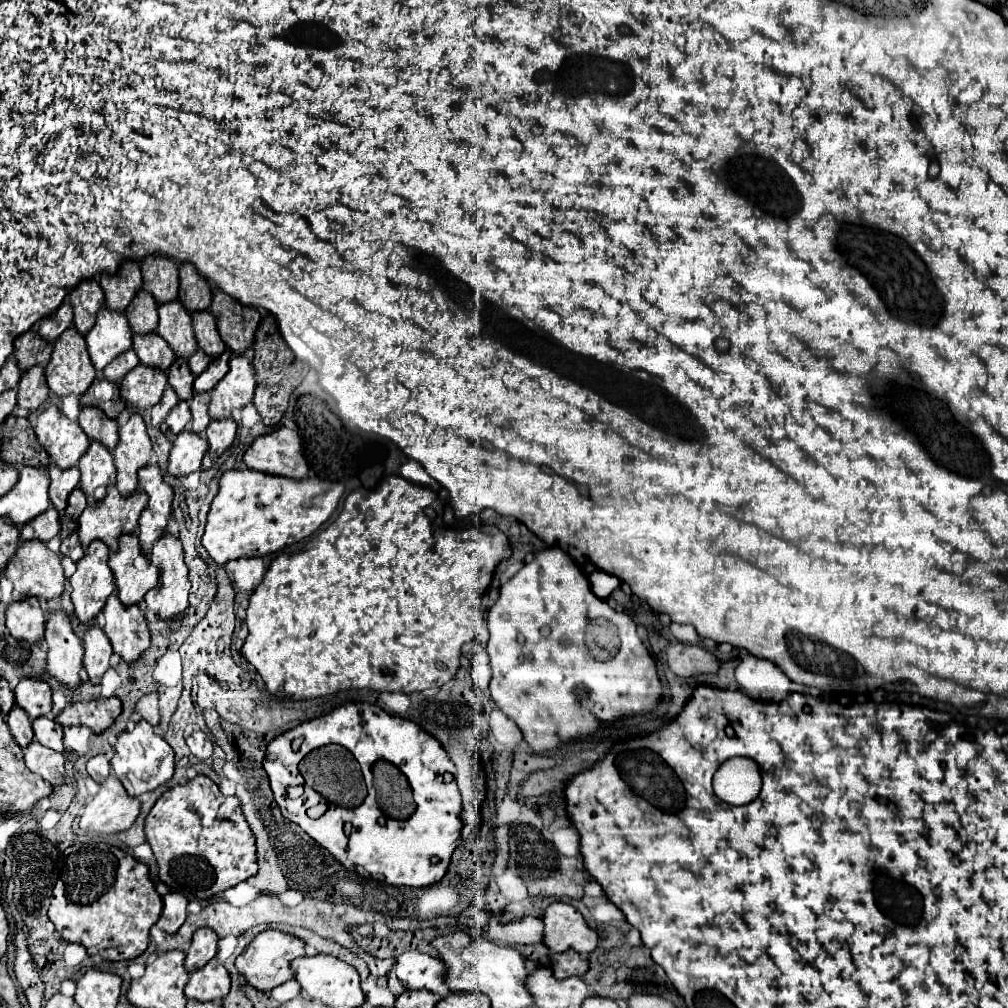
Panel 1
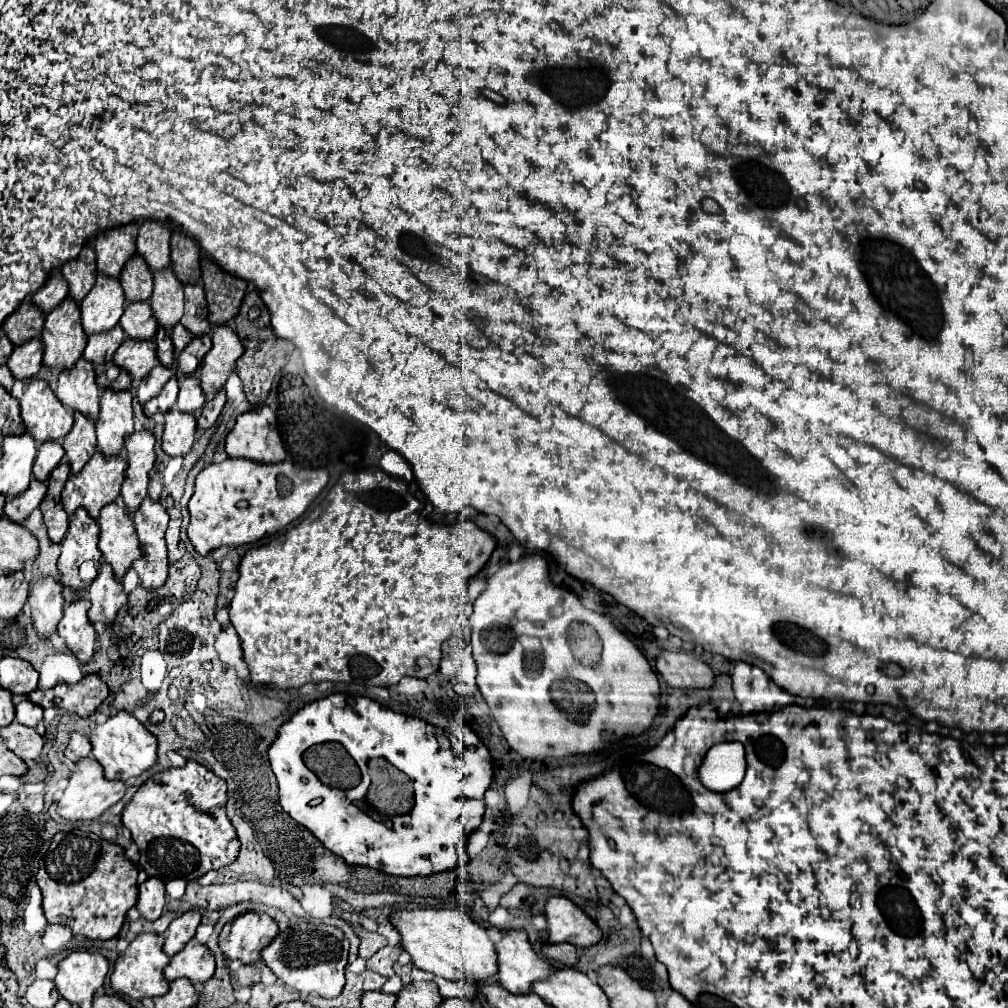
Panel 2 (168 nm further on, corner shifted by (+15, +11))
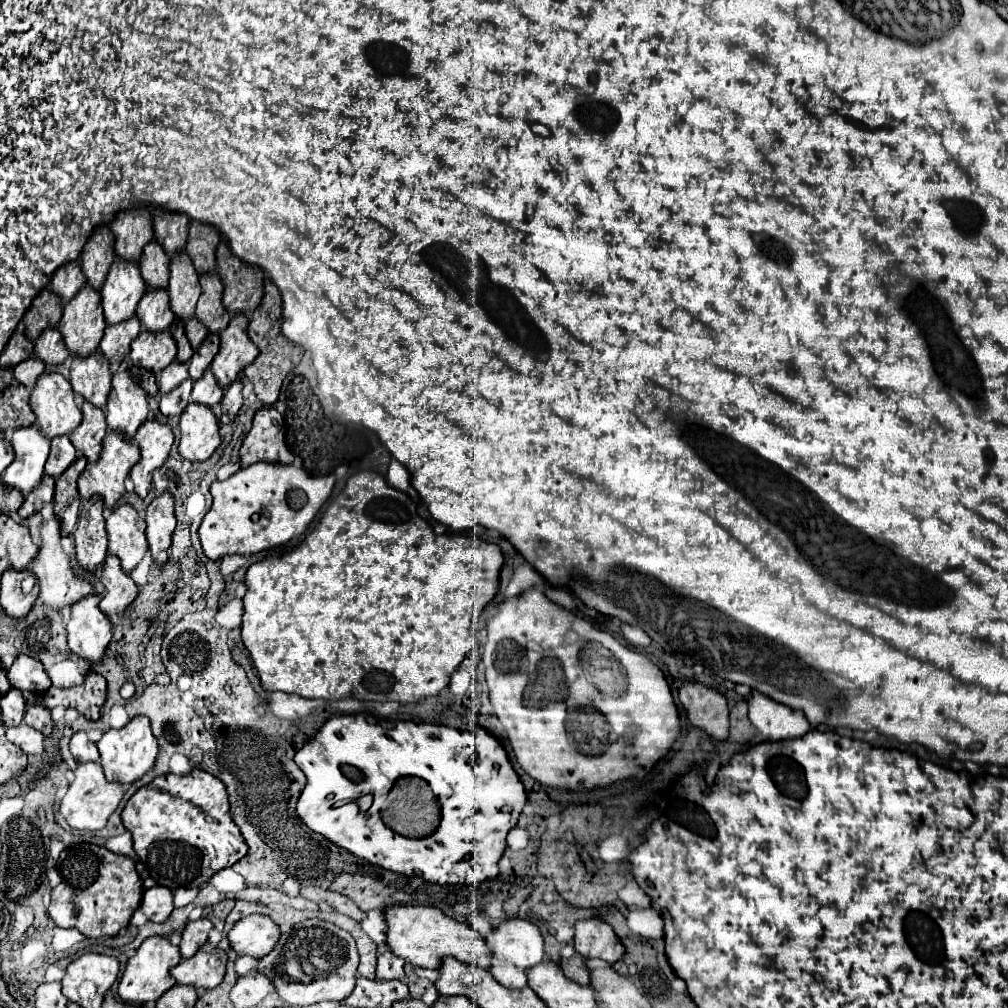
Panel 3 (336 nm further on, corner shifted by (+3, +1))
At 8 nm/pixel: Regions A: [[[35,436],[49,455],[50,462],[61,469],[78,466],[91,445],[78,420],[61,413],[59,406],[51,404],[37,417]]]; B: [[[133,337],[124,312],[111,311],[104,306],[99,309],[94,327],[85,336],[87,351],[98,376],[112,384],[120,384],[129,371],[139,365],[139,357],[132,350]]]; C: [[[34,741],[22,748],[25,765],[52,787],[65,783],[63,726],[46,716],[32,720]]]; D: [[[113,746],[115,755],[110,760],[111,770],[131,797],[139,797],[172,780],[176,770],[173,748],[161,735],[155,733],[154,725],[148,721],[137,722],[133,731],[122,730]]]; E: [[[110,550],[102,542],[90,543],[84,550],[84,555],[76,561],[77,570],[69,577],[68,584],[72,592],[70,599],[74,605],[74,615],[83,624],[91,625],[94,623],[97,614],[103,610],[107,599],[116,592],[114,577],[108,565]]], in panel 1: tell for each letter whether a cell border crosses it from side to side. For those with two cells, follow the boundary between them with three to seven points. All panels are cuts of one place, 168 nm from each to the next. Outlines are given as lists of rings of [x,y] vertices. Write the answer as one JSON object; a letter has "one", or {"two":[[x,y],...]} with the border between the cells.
{"A":"one","B":{"two":[[131,350],[125,350],[120,354],[101,375]]},"C":{"two":[[34,740],[38,740],[44,746],[61,754]]},"D":"one","E":"one"}

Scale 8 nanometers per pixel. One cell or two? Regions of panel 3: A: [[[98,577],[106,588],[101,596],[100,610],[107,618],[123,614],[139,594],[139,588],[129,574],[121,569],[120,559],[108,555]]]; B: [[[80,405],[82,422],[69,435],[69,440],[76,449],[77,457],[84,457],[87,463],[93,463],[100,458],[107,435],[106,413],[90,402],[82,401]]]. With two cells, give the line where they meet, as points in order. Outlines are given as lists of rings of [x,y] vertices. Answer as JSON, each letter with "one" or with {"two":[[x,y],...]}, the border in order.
{"A":"one","B":"one"}

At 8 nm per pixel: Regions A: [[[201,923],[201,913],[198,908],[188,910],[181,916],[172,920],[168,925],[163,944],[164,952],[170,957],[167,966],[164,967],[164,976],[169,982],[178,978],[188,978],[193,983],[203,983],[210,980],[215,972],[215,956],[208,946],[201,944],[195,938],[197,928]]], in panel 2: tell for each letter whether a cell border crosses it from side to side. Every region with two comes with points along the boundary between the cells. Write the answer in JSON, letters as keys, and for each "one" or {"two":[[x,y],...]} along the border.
{"A":{"two":[[194,937],[182,947],[170,957]]}}

